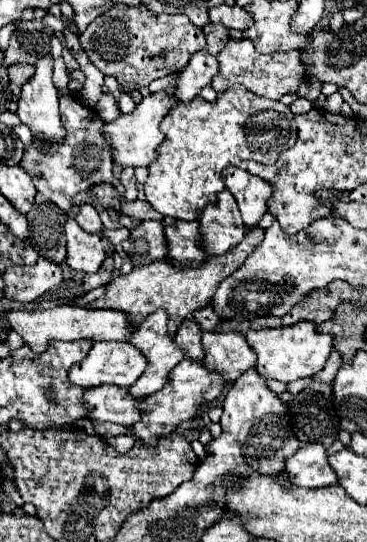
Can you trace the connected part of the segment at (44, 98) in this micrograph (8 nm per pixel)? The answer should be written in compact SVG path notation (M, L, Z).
M50 54L40 58L40 62L36 62L36 74L30 78L30 82L22 86L22 94L20 94L18 110L16 110L16 116L20 118L20 122L32 130L34 140L40 144L38 146L40 152L48 150L46 146L54 146L64 140L64 128L58 114L58 92L52 84L52 66L54 66L54 60Z

